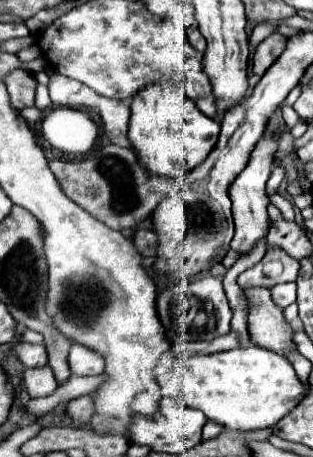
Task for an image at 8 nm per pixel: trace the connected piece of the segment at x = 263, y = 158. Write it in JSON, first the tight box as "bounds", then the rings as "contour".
{"bounds":[229,125,285,257],"contour":[[[279,125],[279,129],[275,133],[265,133],[263,139],[257,143],[249,165],[241,171],[241,175],[237,175],[237,179],[231,183],[229,191],[231,191],[231,203],[233,203],[233,219],[235,219],[235,237],[231,243],[231,249],[239,253],[239,257],[245,257],[253,251],[255,243],[261,241],[267,235],[267,227],[269,227],[269,215],[267,215],[267,205],[269,205],[269,197],[265,193],[265,183],[271,175],[271,165],[273,165],[273,155],[277,149],[277,139],[279,135],[285,131],[285,125]]]}

